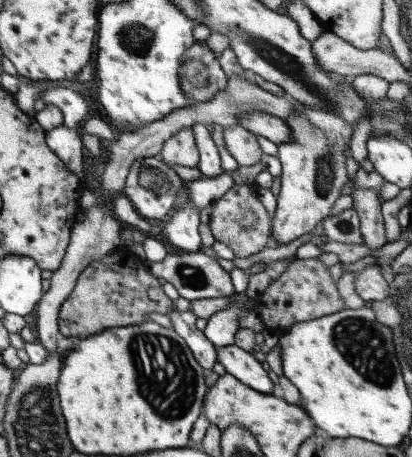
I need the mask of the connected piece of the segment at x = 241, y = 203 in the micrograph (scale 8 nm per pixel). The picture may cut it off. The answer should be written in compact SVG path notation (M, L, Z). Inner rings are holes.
M231 185L213 205L211 205L211 221L209 221L209 229L211 229L211 235L215 237L215 241L219 243L225 243L233 253L235 257L249 257L253 253L259 253L263 251L263 247L269 245L269 235L271 235L271 219L267 215L267 211L263 209L263 205L257 201L255 197L255 191L249 187L249 185ZM251 211L255 215L255 223L251 225L243 225L241 227L241 221L245 217L245 213Z

